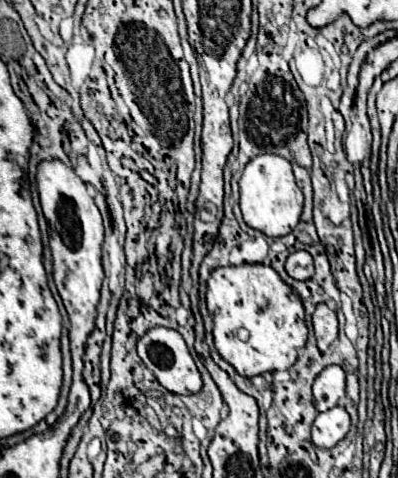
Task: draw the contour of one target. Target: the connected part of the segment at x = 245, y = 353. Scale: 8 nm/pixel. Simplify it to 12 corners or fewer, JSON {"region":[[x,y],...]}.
{"region":[[263,263],[217,267],[207,309],[243,377],[305,347],[299,295]]}

